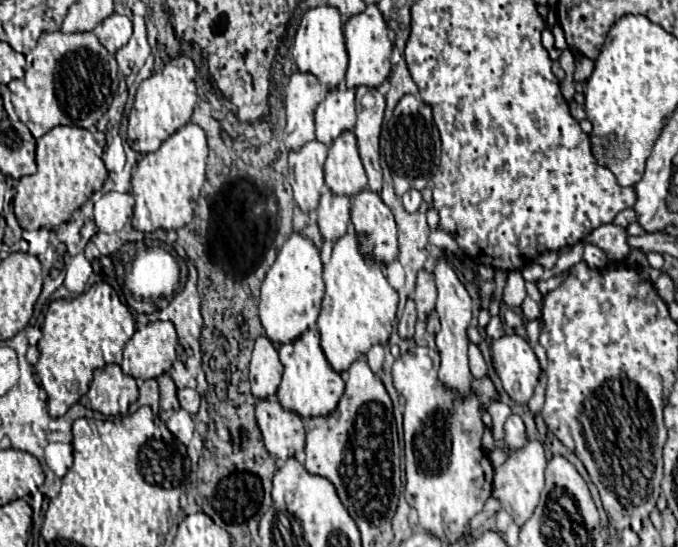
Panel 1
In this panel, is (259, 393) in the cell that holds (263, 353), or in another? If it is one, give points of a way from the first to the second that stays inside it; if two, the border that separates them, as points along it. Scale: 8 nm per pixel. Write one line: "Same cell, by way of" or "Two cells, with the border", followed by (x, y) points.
Same cell, by way of (262, 373)

